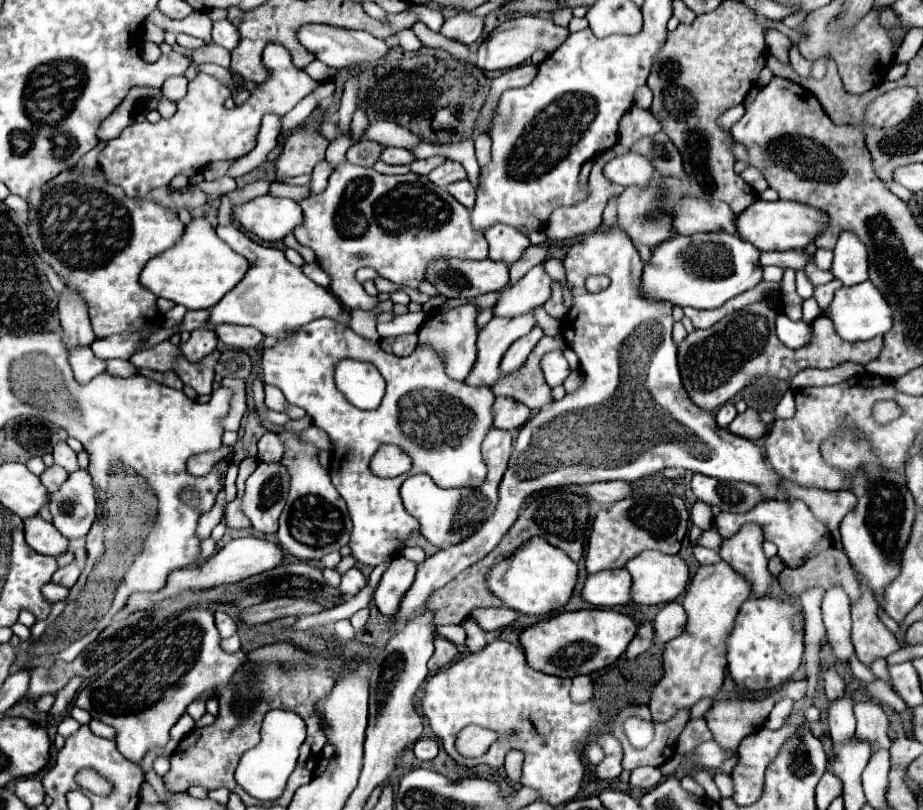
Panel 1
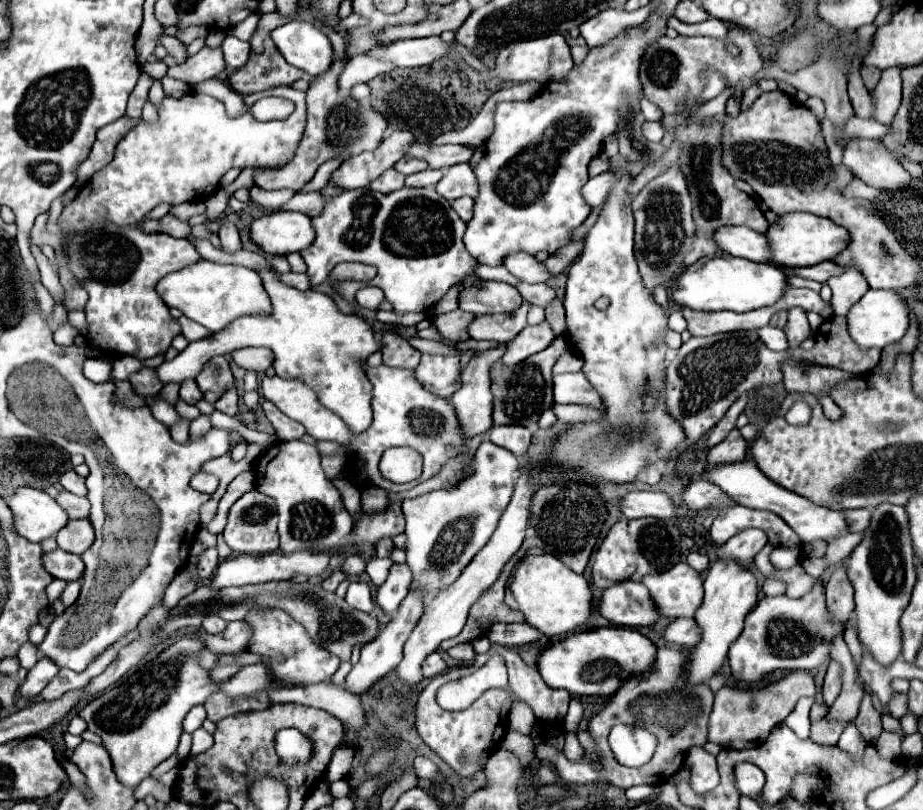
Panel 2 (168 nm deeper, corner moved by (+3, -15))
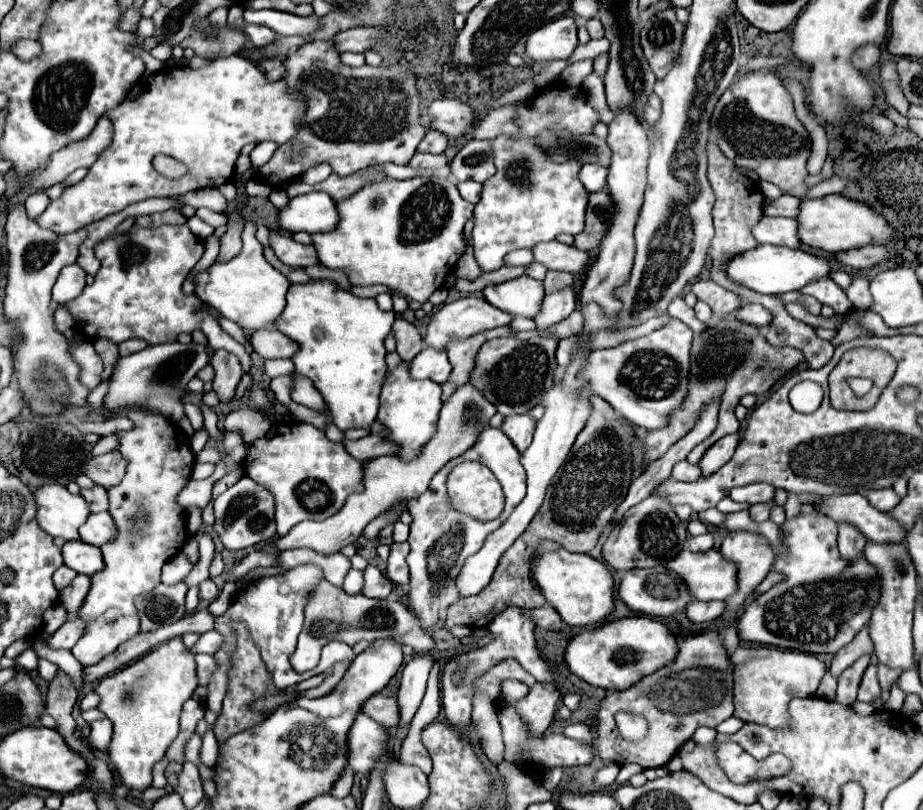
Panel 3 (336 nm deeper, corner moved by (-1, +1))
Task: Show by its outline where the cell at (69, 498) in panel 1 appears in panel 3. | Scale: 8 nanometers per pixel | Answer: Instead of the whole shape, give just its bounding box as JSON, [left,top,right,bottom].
[79,512,117,546]

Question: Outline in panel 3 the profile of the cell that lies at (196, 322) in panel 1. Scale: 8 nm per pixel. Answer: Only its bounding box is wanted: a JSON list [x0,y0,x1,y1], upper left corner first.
[119,338,147,356]

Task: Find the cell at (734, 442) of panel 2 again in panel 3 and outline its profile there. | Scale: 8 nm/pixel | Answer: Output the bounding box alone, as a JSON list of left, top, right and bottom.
[699,434,739,476]

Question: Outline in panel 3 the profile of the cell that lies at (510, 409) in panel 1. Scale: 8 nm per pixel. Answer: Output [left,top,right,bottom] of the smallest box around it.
[501,414,535,452]

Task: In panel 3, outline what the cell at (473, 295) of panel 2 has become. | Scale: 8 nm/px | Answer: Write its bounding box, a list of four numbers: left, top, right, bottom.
[483,276,545,318]

